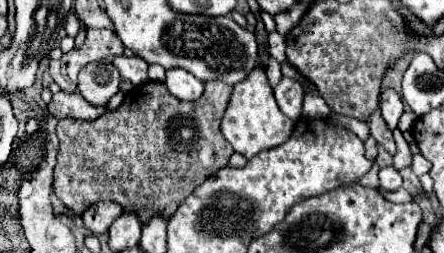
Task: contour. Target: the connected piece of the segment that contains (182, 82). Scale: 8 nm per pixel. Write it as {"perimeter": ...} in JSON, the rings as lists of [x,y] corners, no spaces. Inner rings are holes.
{"perimeter":[[[179,68],[167,70],[165,86],[175,98],[179,98],[183,102],[193,102],[203,96],[203,82],[197,80],[187,70],[179,70]]]}

